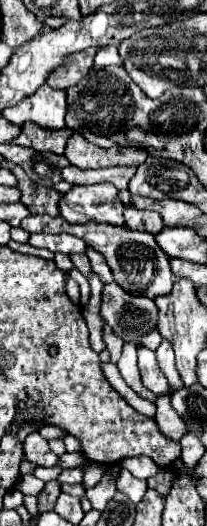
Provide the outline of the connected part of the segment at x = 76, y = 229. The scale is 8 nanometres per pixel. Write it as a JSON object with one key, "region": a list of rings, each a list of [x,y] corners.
{"region":[[[28,216],[20,228],[24,228],[26,232],[44,232],[44,234],[58,234],[58,232],[68,232],[72,236],[82,238],[90,248],[94,248],[96,252],[100,252],[112,274],[116,284],[120,284],[126,292],[132,292],[136,296],[148,296],[148,298],[156,298],[158,294],[168,294],[172,290],[174,284],[174,274],[170,270],[170,262],[168,256],[158,248],[156,240],[152,234],[148,232],[136,232],[136,230],[128,230],[126,226],[116,228],[110,224],[98,224],[98,222],[88,222],[88,224],[68,224],[64,218],[56,216]]]}

